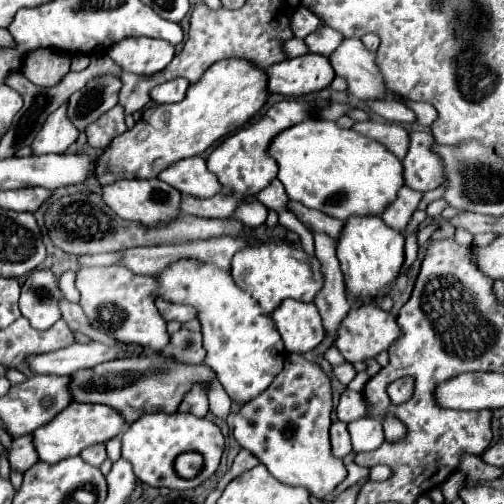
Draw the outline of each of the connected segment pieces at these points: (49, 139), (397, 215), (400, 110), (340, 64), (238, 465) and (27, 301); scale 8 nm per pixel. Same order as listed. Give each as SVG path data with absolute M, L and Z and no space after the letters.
M65 104L47 116L31 148L33 148L33 154L65 152L77 140L77 136L79 136L79 130L77 126L73 126L73 122L69 122L67 104Z
M403 186L401 192L399 192L399 196L397 196L397 200L383 212L381 218L385 220L385 224L389 228L405 234L405 228L407 228L413 212L417 210L419 200L421 200L421 194L419 192Z
M369 102L369 108L377 114L381 114L389 122L409 122L409 124L413 124L417 120L415 112L401 102Z
M345 38L343 44L329 56L335 72L337 72L339 76L345 76L345 78L347 78L351 94L355 94L357 98L367 100L367 102L369 102L369 100L389 100L387 96L393 94L393 92L389 92L389 88L385 86L385 80L381 78L381 72L377 70L375 56L377 56L377 54L371 52L371 50L367 50L359 38Z
M239 450L237 458L233 460L231 470L229 470L229 472L225 472L225 476L219 480L219 486L217 486L217 488L227 486L227 484L237 476L237 474L241 474L241 472L245 472L245 470L249 470L249 468L257 466L257 464L259 464L259 460L257 460L257 458L253 458L253 456L249 454L249 450Z
M43 268L31 272L31 276L25 280L19 308L35 330L47 330L61 318L61 298L63 292L59 288L59 278L49 268Z

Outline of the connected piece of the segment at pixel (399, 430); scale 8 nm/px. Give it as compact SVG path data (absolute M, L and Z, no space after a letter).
M391 412L381 416L381 426L383 426L383 432L387 436L387 442L399 442L399 440L403 440L407 436L405 424L401 420L397 420Z

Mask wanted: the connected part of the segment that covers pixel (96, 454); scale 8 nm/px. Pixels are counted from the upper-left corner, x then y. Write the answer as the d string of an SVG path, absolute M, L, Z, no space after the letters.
M93 444L81 452L81 458L93 466L101 466L101 462L107 458L105 444Z

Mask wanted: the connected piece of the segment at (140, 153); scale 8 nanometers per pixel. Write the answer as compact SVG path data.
M229 58L211 66L197 84L191 84L187 98L177 104L161 104L147 108L143 118L125 134L117 136L103 150L95 164L95 176L101 186L123 178L157 178L163 168L203 154L225 134L241 128L253 118L267 100L267 76L247 60Z

